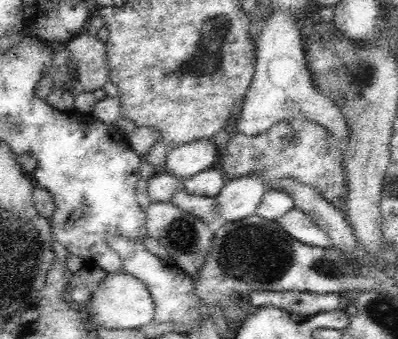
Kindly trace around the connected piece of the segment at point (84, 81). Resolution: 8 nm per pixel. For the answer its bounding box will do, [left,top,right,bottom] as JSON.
[66,28,110,93]

